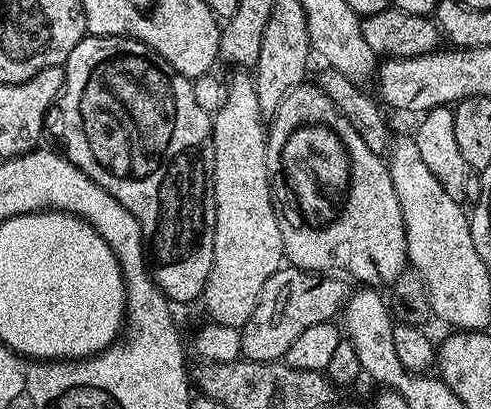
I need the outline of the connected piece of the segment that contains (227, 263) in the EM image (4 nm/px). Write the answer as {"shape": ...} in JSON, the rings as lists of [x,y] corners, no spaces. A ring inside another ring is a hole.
{"shape":[[[235,70],[231,81],[226,81],[218,112],[211,121],[211,145],[215,157],[211,163],[213,198],[215,199],[215,237],[213,238],[213,266],[209,270],[207,285],[201,304],[207,307],[212,321],[242,329],[253,314],[261,298],[265,282],[279,268],[284,267],[283,239],[279,216],[275,212],[275,197],[271,195],[271,177],[267,174],[267,129],[265,114],[257,102],[255,78],[250,71]]]}

